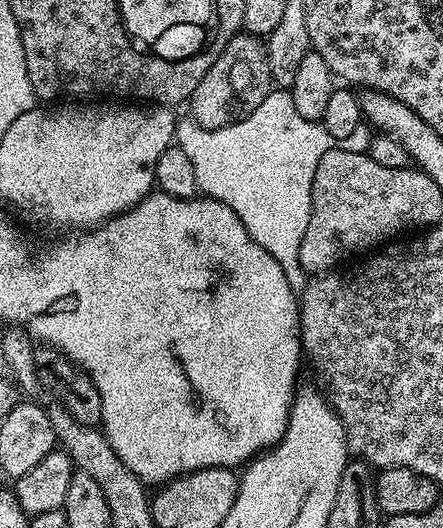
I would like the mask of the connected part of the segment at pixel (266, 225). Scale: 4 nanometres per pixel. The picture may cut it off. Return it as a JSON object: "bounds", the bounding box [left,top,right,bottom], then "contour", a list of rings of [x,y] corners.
{"bounds":[174,87,332,291],"contour":[[[277,87],[271,88],[264,103],[260,103],[260,107],[252,111],[252,115],[228,127],[201,129],[194,120],[185,120],[177,122],[174,141],[180,147],[180,151],[188,155],[192,168],[196,171],[199,190],[205,196],[232,207],[240,223],[244,223],[248,235],[252,235],[252,239],[260,243],[260,247],[264,247],[264,251],[268,251],[268,255],[272,255],[272,259],[276,259],[280,267],[284,267],[284,275],[288,275],[290,286],[296,291],[305,289],[308,275],[302,270],[300,247],[310,222],[312,183],[316,167],[320,159],[324,159],[324,155],[332,148],[332,139],[328,131],[321,123],[304,119],[304,115],[296,111],[296,103],[292,103],[290,92]]]}

